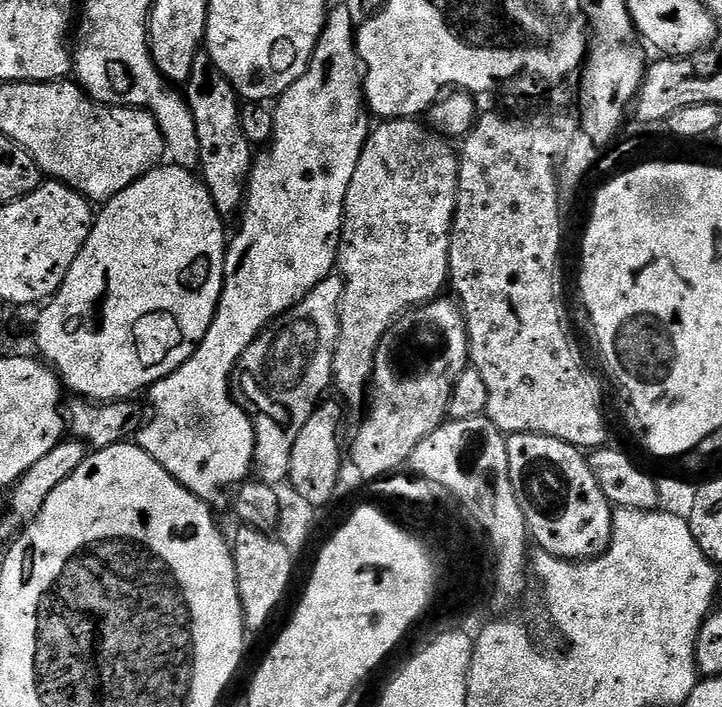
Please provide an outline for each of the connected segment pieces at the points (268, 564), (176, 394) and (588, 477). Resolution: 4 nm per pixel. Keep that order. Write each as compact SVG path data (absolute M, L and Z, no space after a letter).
M247 526L239 527L238 530L235 540L232 540L232 549L244 625L249 631L260 630L281 602L296 562L279 537Z
M333 3L329 7L324 29L318 38L316 49L308 63L308 69L304 71L302 78L298 78L298 82L294 82L294 86L286 89L275 101L271 143L261 151L265 151L261 156L259 153L255 157L252 173L248 175L244 206L238 216L240 229L237 230L236 237L233 240L231 237L224 253L224 289L220 295L218 310L210 322L210 330L206 330L206 334L202 338L200 345L194 350L194 354L190 354L190 358L186 362L182 362L182 366L178 366L178 370L174 370L166 378L162 378L157 382L157 384L153 384L146 392L149 402L152 403L152 417L149 420L147 417L146 422L141 423L139 432L135 433L134 436L135 443L139 444L140 449L146 454L150 454L150 458L154 458L154 462L158 462L158 466L166 469L187 492L193 492L199 500L203 500L209 506L216 506L216 503L223 498L224 491L227 488L232 490L245 483L252 472L252 459L256 449L256 435L254 434L251 418L244 413L244 409L232 398L232 385L230 381L232 372L236 368L236 363L240 360L241 354L254 342L254 338L258 338L260 332L269 327L276 317L281 316L284 312L289 312L297 304L301 304L306 298L306 294L310 294L310 290L314 290L314 286L318 286L321 280L333 275L336 268L336 251L340 245L340 235L344 225L344 203L352 191L350 178L354 178L354 166L358 166L358 158L362 158L362 150L364 149L365 142L368 140L368 133L370 131L370 123L368 124L370 113L364 98L365 73L362 71L360 55L356 53L357 27L357 21L352 21L352 12L346 5Z
M514 432L507 437L507 441L510 482L522 506L531 539L535 543L537 540L543 551L560 556L563 560L591 560L592 557L603 554L608 543L612 541L614 507L602 492L594 470L590 470L588 456L564 440L543 436L537 432Z

